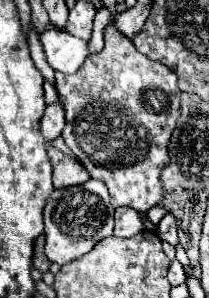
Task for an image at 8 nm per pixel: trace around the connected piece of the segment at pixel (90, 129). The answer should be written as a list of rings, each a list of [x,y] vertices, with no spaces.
[[[113,23],[105,27],[105,47],[101,53],[91,55],[77,73],[63,75],[57,73],[57,93],[65,105],[67,125],[63,129],[63,139],[67,147],[75,153],[81,165],[89,171],[93,179],[99,179],[107,185],[113,207],[131,207],[135,211],[147,213],[157,201],[163,201],[165,191],[159,181],[163,167],[169,163],[167,145],[175,123],[179,119],[179,87],[177,75],[161,65],[143,57],[131,39],[127,39]]]

